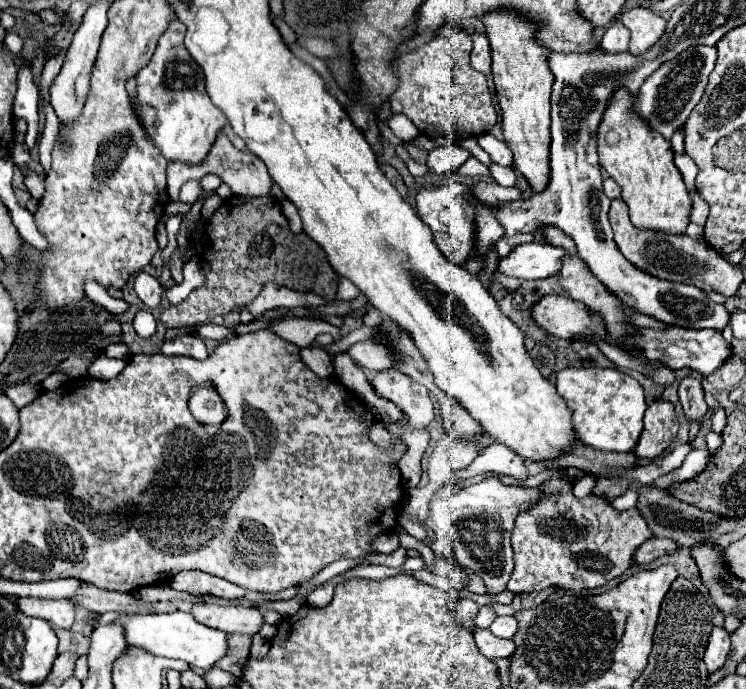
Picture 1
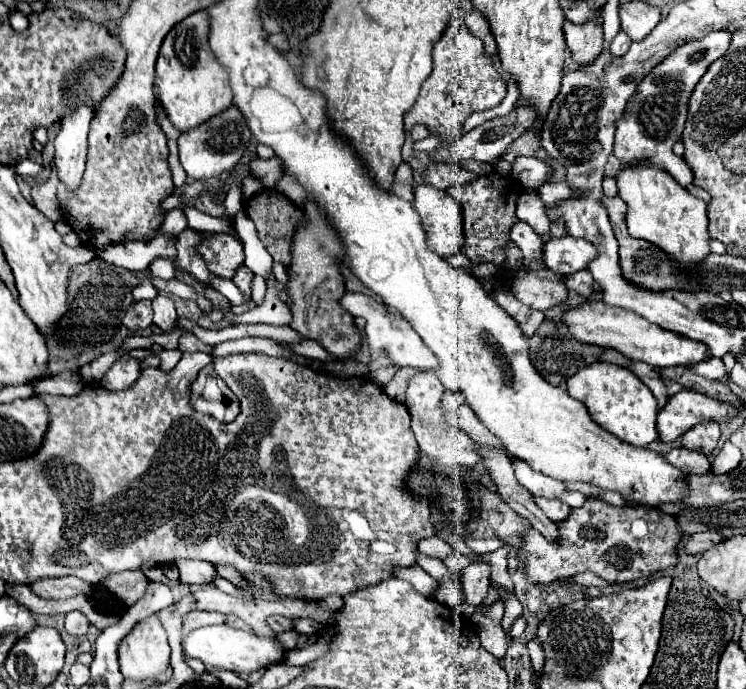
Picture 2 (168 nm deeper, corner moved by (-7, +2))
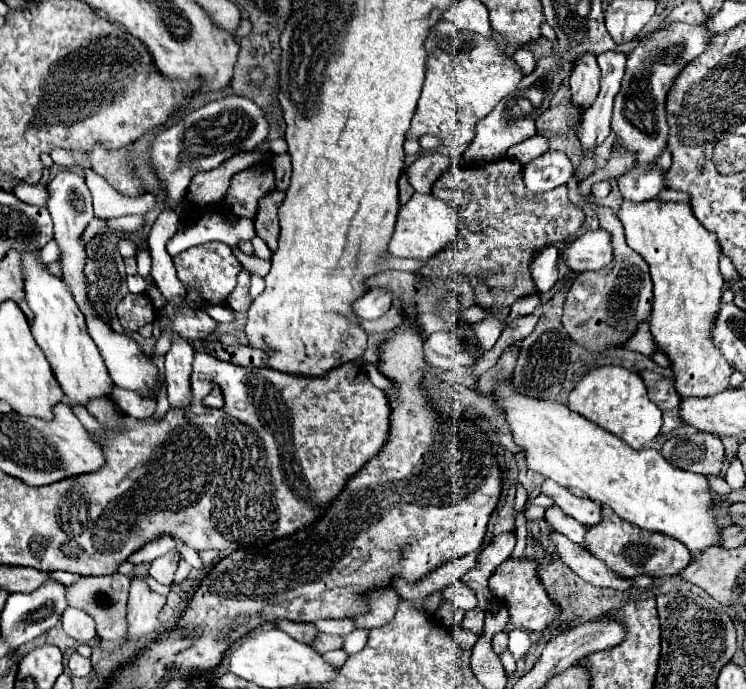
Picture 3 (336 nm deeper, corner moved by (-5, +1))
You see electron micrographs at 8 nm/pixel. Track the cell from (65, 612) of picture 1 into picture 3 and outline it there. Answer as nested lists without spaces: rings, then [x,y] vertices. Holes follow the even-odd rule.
[[[68,607],[62,615],[62,625],[64,625],[64,631],[80,641],[80,643],[88,643],[96,637],[96,625],[92,621],[92,617],[88,613],[84,613],[82,609],[76,609],[76,607]]]

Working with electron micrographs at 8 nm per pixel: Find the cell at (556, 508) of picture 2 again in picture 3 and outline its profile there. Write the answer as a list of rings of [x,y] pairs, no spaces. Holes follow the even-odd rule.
[[[548,507],[544,517],[558,533],[566,535],[570,541],[578,543],[584,547],[584,535],[588,531],[587,526],[583,526],[576,521],[573,517],[565,514],[559,507]]]

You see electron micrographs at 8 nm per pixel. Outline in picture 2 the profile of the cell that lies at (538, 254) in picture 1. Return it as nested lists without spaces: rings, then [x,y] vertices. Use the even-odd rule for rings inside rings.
[[[552,238],[544,242],[540,254],[542,254],[542,266],[552,270],[556,276],[566,278],[568,274],[574,274],[588,266],[590,258],[596,256],[596,248],[578,238]]]

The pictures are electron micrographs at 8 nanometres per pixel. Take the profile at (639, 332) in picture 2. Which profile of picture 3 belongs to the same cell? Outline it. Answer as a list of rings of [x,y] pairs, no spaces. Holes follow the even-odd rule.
[[[640,323],[638,331],[634,333],[634,337],[624,345],[626,349],[630,351],[636,351],[636,353],[642,353],[642,355],[652,355],[656,351],[656,345],[652,341],[652,335],[650,335],[650,327],[648,323]]]

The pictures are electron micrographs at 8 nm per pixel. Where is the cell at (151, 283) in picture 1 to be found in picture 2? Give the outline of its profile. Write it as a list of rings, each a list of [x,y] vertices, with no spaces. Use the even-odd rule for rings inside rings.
[[[158,294],[152,300],[152,306],[154,306],[154,324],[160,326],[166,332],[172,330],[172,326],[176,324],[176,318],[178,318],[172,298],[166,296],[166,294]]]

